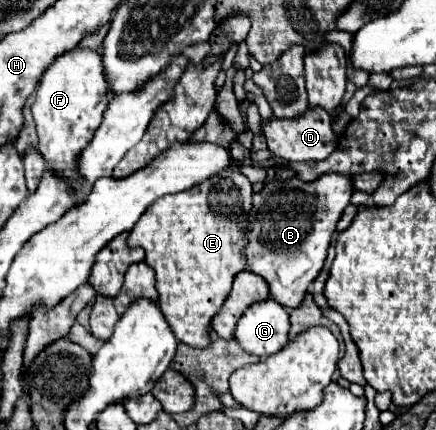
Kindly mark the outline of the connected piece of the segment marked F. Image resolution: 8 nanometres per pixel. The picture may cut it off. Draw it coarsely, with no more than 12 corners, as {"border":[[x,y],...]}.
{"border":[[67,51],[31,109],[37,149],[81,205],[75,165],[109,97],[95,51]]}

